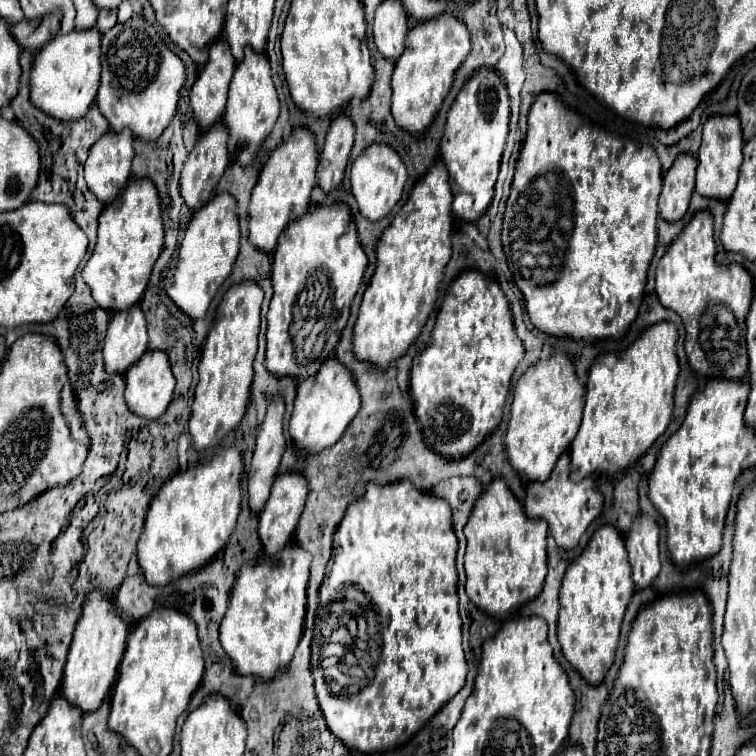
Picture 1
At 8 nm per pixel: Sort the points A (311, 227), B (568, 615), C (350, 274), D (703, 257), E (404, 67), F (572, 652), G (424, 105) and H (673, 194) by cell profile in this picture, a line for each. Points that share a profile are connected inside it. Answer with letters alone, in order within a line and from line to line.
A C
B F
D
E G
H

